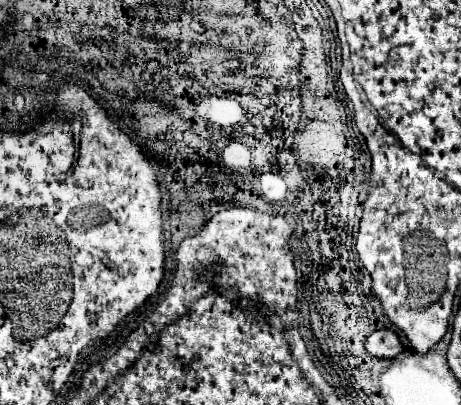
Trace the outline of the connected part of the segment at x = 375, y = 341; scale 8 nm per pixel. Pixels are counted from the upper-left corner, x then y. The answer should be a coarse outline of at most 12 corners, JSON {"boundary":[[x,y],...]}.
{"boundary":[[378,330],[364,348],[374,358],[394,358],[402,342],[394,332]]}

